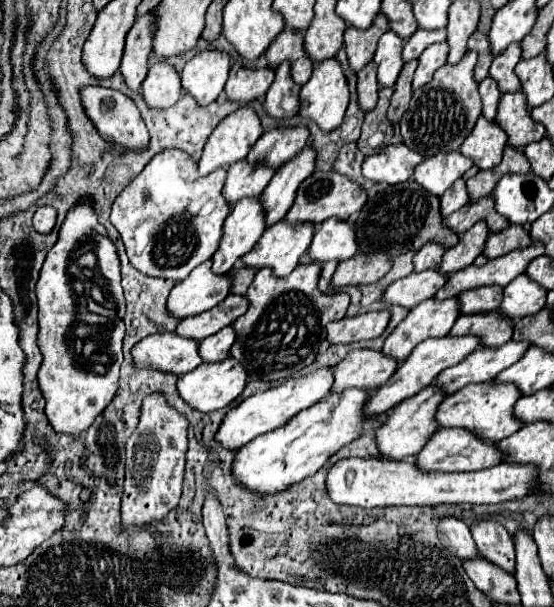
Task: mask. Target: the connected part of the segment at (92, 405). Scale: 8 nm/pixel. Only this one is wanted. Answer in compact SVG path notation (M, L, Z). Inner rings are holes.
M81 197L75 207L69 209L61 229L59 239L49 251L41 277L37 281L39 299L39 345L43 353L43 363L39 369L39 387L47 401L45 415L57 433L79 437L91 427L91 423L105 411L117 393L119 365L123 361L121 341L125 335L125 297L121 287L121 261L115 243L99 233L99 221L95 213L95 201L91 197ZM99 309L111 309L111 313L99 317Z

